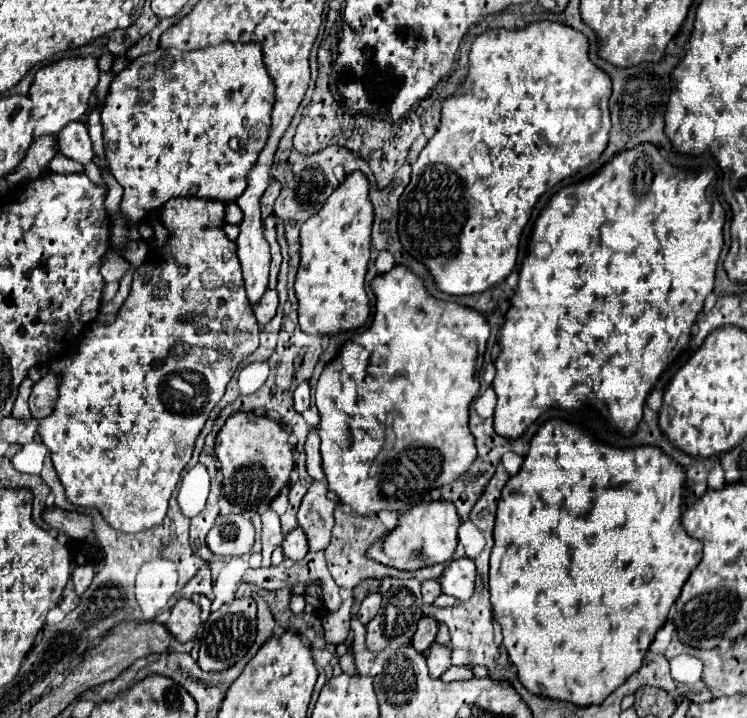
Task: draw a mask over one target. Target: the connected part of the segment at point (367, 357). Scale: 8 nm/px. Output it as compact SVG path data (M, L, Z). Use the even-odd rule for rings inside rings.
M396 265L392 271L388 271L384 275L376 275L372 281L372 289L376 295L376 313L374 313L372 325L368 327L368 331L346 341L340 347L338 355L326 363L326 367L318 379L318 385L316 385L316 395L314 395L316 407L320 411L320 439L322 439L320 453L322 453L322 469L324 469L326 481L328 481L328 489L332 493L336 493L340 503L350 505L350 509L358 515L374 515L384 509L402 513L402 511L410 509L412 505L420 503L432 489L438 489L446 483L458 481L468 471L468 467L472 467L472 463L476 461L476 445L474 445L474 435L468 427L468 417L470 417L470 403L474 401L474 397L478 395L478 389L480 389L478 375L476 375L476 363L478 363L480 353L484 353L486 341L490 337L490 325L480 311L462 307L456 303L442 303L440 299L432 297L426 291L422 277L412 273L406 265Z

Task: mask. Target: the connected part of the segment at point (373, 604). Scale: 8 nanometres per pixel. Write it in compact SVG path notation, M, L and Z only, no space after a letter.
M370 593L364 601L362 601L362 605L360 605L360 609L358 609L358 619L360 619L360 623L370 623L372 619L374 619L374 615L378 613L378 609L382 607L382 595L380 593Z

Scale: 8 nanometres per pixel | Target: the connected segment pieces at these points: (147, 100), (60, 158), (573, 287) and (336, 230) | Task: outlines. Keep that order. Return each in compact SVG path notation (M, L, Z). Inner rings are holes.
M252 41L252 43L220 43L216 47L204 47L204 49L196 49L196 51L176 51L176 49L156 49L152 53L140 55L138 59L134 59L124 71L120 71L108 91L108 97L104 101L104 109L102 109L102 127L104 127L104 149L106 149L106 159L108 165L112 169L112 175L116 177L116 181L124 187L124 197L120 203L120 211L124 215L124 219L128 219L130 225L138 223L140 219L144 219L146 213L150 213L152 209L160 209L168 199L172 197L210 197L210 199L218 199L224 203L236 201L240 193L244 193L246 183L246 175L248 171L256 165L256 159L264 147L264 143L268 141L270 135L270 121L272 121L272 103L274 103L274 83L272 77L268 75L268 69L264 67L264 55L262 55L262 47L260 43ZM232 137L240 139L240 147L244 151L234 151L230 149L228 141Z
M57 153L55 157L52 159L49 165L49 171L52 173L83 173L84 166L72 159L66 158L63 155Z
M644 143L644 147L632 147L632 151L622 151L616 159L610 159L598 173L592 177L568 185L560 189L548 203L548 207L536 219L536 227L532 234L529 252L520 267L520 281L512 295L512 307L506 313L506 325L500 331L500 355L496 357L496 377L494 377L494 391L496 391L496 413L494 413L494 427L496 433L502 437L516 439L520 437L526 427L536 421L546 409L560 407L560 409L580 409L584 403L594 405L604 419L608 419L620 433L630 435L638 421L642 419L642 411L646 405L646 397L654 387L660 373L678 357L682 349L686 349L690 341L692 325L698 313L704 307L704 299L714 289L716 265L724 247L724 207L720 203L718 189L708 189L716 179L716 171L706 165L698 171L688 171L682 167L674 167L660 155L660 149L652 143Z
M354 171L346 177L344 183L326 199L324 207L312 215L300 229L300 267L296 275L296 297L298 297L298 319L300 329L310 335L334 335L338 331L356 329L364 325L370 315L370 301L364 291L364 275L370 261L372 245L372 219L374 207L368 199L370 181L362 171Z

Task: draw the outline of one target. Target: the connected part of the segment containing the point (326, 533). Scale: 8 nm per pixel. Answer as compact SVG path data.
M316 481L302 499L298 509L298 525L308 537L310 551L326 549L330 543L330 533L334 527L334 507L336 501L330 499L326 483Z

